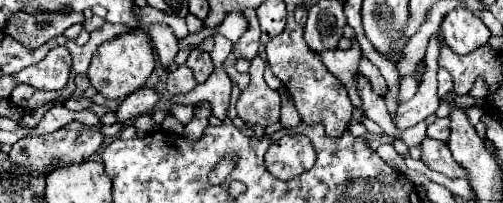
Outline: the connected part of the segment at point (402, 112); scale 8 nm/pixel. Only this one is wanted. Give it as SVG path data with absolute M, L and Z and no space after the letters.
M438 30L428 42L426 52L426 72L422 76L422 84L416 92L416 96L410 102L404 102L398 106L398 120L396 126L400 130L406 130L418 122L424 122L430 114L436 112L440 106L438 98L437 73L439 70L438 58L442 48L442 30Z

